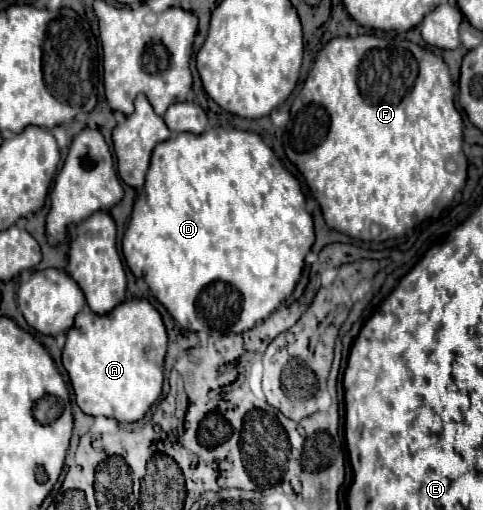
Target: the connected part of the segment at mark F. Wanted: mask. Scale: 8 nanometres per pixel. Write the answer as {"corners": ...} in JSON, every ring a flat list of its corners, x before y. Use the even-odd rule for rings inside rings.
{"corners":[[359,35,355,39,349,37,337,37,329,41,321,53,317,55,313,69,309,71,309,77,303,83,303,89,299,91,295,107,291,107,291,121,287,125,287,147,285,155,299,173,303,175,305,183,313,191,315,201,321,205,325,223,349,237,363,239,363,241,385,241,393,237,401,237,409,227,425,221,427,217,433,215,435,207,447,207,453,201,453,195,465,185,465,173,467,173,467,163,463,167,463,157,461,157,461,145,463,145,463,121,459,111,455,109,453,101,453,81,449,75,449,67,445,65,443,57,411,43,411,41,383,41,381,37,375,35]]}

